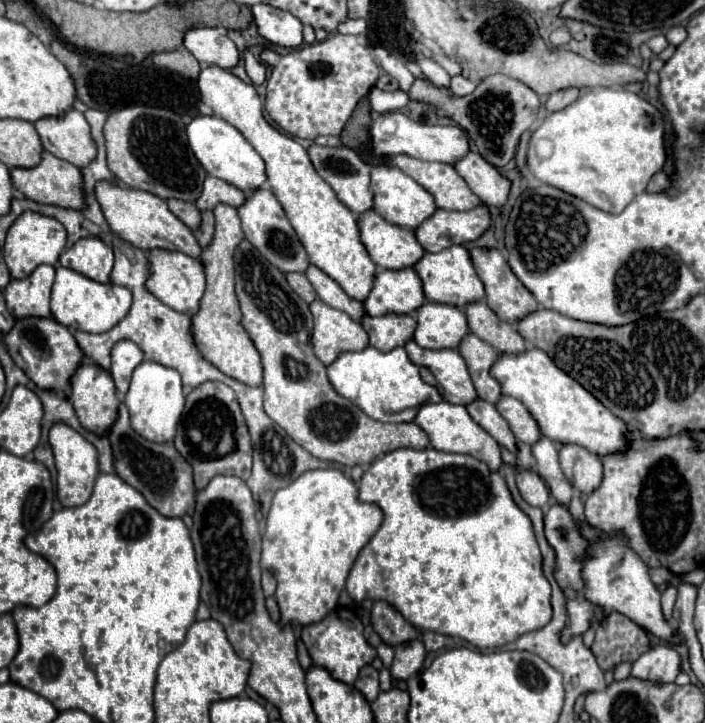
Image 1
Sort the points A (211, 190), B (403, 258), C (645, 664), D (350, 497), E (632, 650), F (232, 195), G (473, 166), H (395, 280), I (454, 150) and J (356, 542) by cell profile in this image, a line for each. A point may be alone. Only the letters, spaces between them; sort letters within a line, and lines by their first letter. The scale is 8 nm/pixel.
A F
B
C
D J
E
G
H
I

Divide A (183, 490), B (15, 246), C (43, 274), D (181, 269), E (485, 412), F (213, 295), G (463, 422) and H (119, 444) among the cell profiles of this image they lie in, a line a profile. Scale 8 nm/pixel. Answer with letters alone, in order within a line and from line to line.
A H
B
C
D
E
F
G

